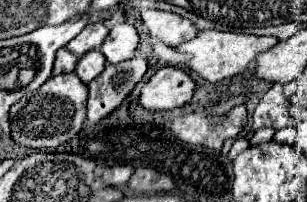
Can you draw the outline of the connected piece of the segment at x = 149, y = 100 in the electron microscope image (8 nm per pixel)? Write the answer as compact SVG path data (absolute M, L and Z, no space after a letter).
M178 67L158 69L142 87L140 103L150 111L170 111L188 103L194 95L194 81Z

